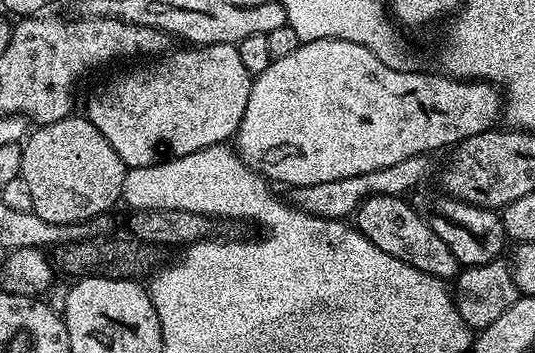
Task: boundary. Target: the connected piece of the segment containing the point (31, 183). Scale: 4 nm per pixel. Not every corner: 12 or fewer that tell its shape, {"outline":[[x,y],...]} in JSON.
{"outline":[[87,116],[29,132],[19,180],[46,223],[124,196],[124,160]]}

